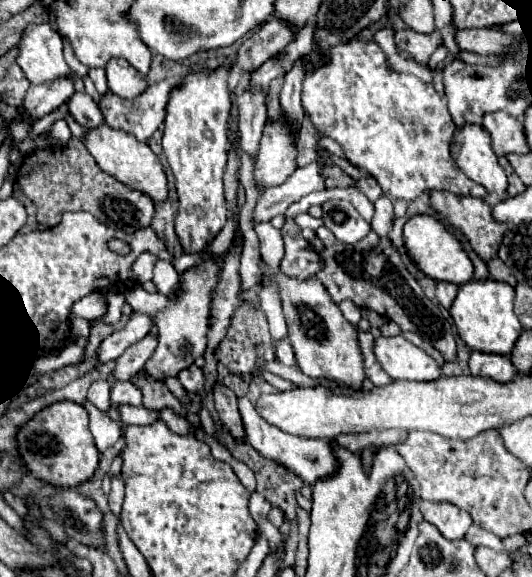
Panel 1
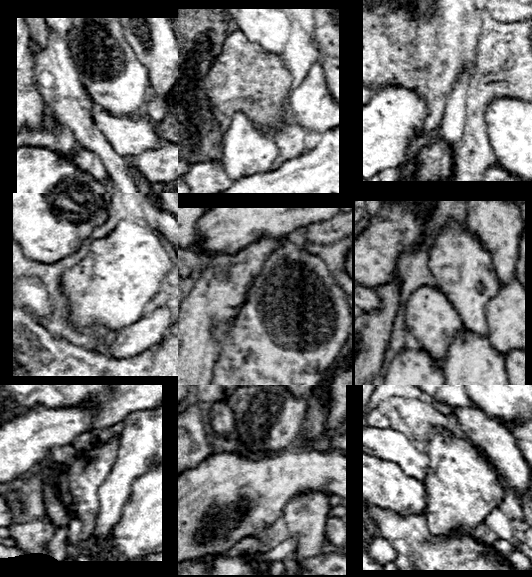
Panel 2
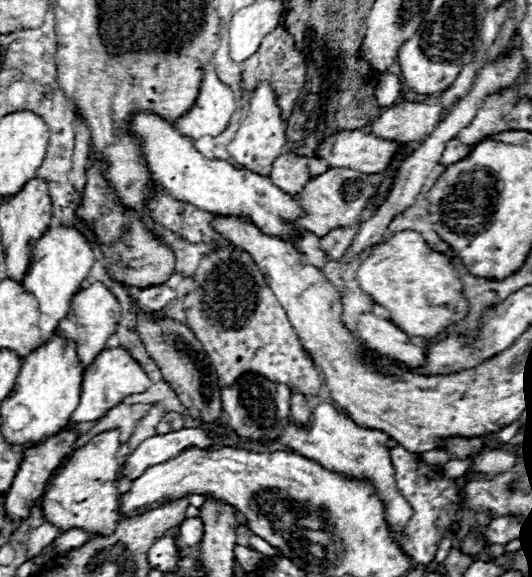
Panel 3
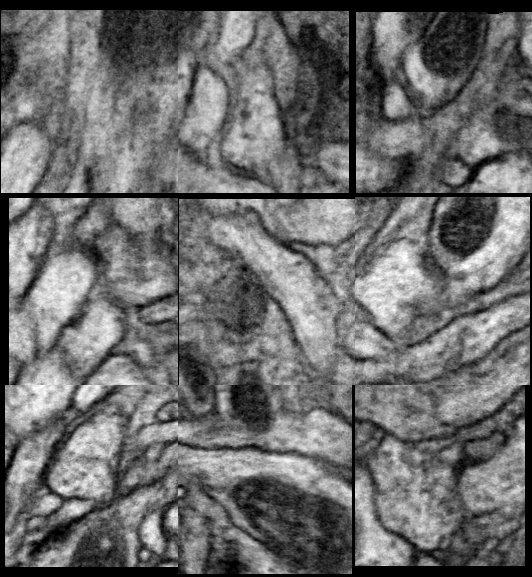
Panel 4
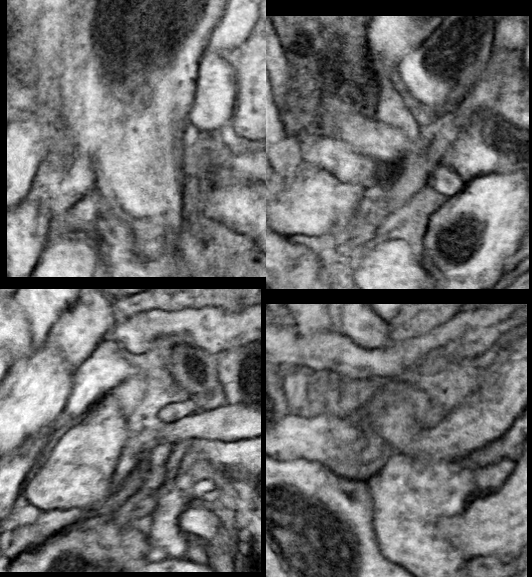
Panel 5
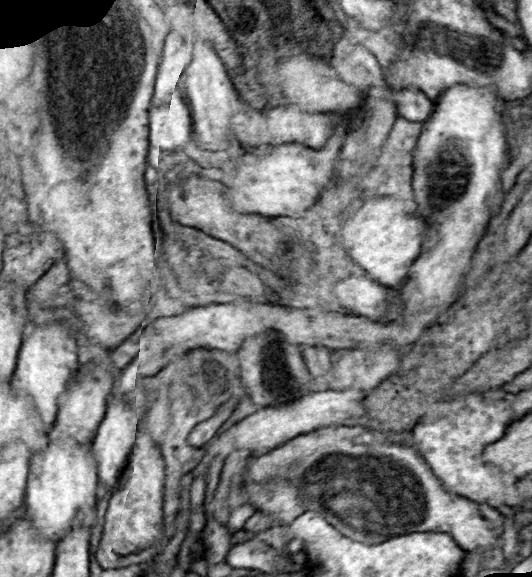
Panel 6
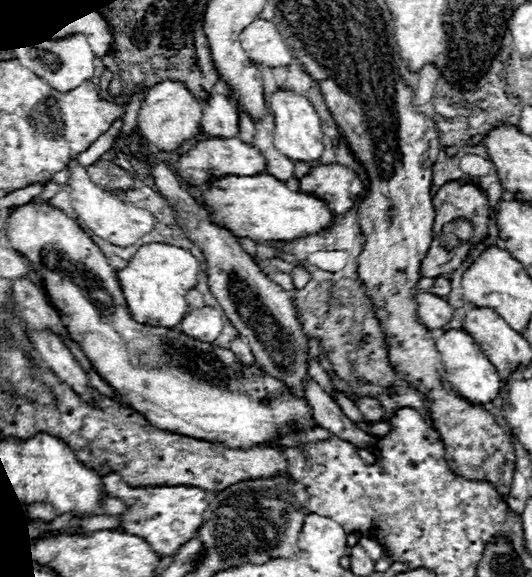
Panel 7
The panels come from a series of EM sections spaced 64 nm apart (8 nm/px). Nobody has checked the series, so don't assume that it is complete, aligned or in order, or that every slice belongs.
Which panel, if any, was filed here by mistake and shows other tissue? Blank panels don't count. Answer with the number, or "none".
1

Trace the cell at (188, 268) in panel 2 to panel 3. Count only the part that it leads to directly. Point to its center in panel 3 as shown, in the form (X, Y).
(335, 244)

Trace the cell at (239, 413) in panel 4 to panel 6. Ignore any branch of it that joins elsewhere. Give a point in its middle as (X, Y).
(273, 369)

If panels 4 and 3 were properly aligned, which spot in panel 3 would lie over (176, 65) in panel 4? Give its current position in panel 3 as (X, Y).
(178, 77)

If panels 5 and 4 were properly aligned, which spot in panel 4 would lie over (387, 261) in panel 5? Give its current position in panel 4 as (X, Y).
(384, 266)

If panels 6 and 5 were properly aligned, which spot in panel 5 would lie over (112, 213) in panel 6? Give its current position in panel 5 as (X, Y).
(148, 166)

